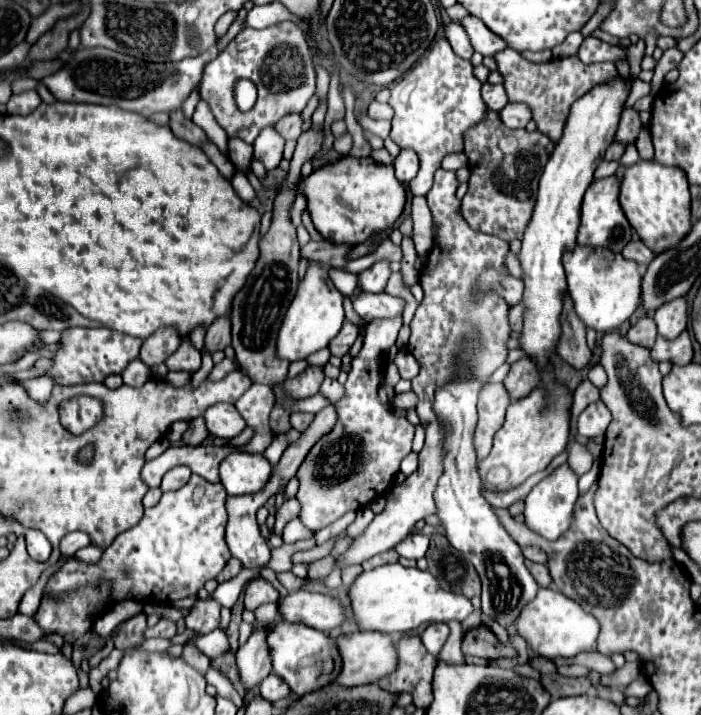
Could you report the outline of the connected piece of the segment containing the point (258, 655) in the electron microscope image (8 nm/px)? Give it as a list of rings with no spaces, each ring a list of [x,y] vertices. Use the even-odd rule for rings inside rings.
[[[244,609],[242,619],[254,625],[254,631],[250,639],[236,651],[236,665],[238,665],[238,675],[242,685],[250,691],[252,687],[260,685],[272,671],[272,663],[268,659],[268,647],[264,647],[264,631],[262,627],[266,623],[256,623],[254,611]]]

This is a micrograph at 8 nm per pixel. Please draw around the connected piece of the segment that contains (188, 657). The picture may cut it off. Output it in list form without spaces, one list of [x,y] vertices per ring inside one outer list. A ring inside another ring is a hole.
[[[190,639],[186,645],[184,645],[184,651],[182,651],[182,659],[190,665],[190,667],[194,667],[196,671],[200,671],[202,675],[208,671],[208,667],[210,667],[210,659],[202,653],[202,651],[198,651],[198,647],[192,643],[194,639]]]

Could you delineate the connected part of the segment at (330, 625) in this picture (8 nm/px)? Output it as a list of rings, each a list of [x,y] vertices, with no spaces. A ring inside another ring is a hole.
[[[306,589],[280,597],[278,613],[284,621],[304,623],[324,633],[338,627],[344,621],[344,609],[336,599],[324,593],[310,593]]]

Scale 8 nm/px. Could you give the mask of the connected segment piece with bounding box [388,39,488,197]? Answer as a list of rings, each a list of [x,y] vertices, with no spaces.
[[[438,39],[430,51],[392,85],[390,107],[394,109],[390,139],[400,149],[414,149],[420,155],[420,171],[408,183],[413,196],[426,196],[432,187],[434,171],[448,153],[462,151],[462,135],[468,127],[486,115],[486,103],[480,97],[482,83],[472,73],[472,63],[460,59],[446,39]]]

